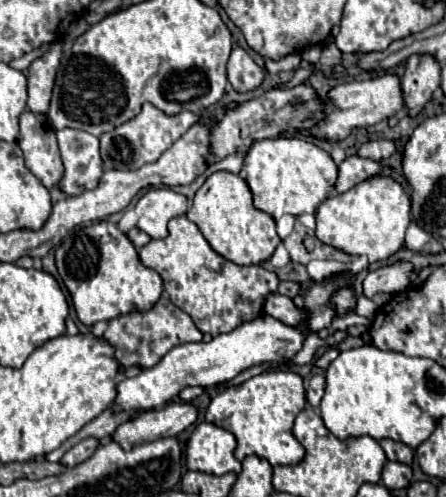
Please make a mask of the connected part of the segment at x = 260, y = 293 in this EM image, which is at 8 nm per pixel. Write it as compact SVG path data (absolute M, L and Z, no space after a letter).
M186 215L172 219L168 231L166 239L152 239L138 255L146 267L162 277L170 301L186 311L202 333L222 335L234 331L238 323L258 319L258 315L264 313L262 307L266 305L266 295L278 293L280 279L274 271L260 265L240 267L224 259L210 247L200 229Z

